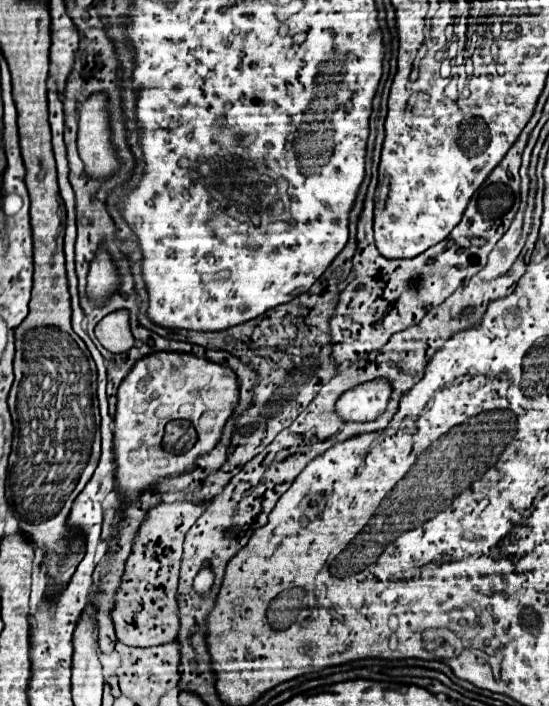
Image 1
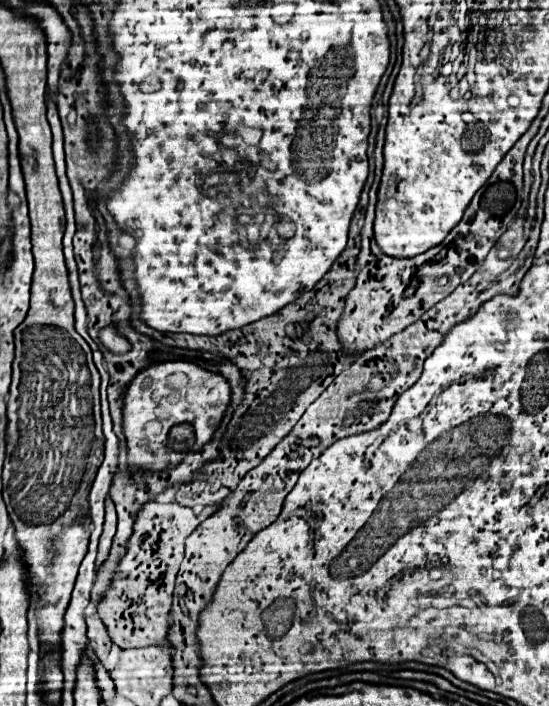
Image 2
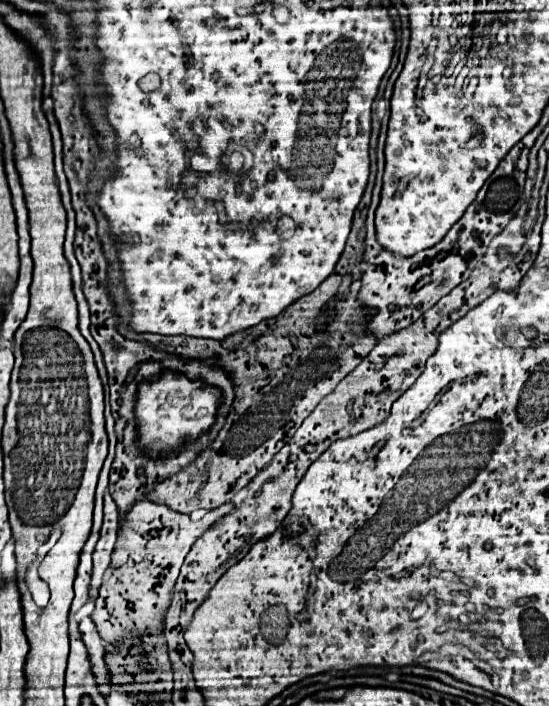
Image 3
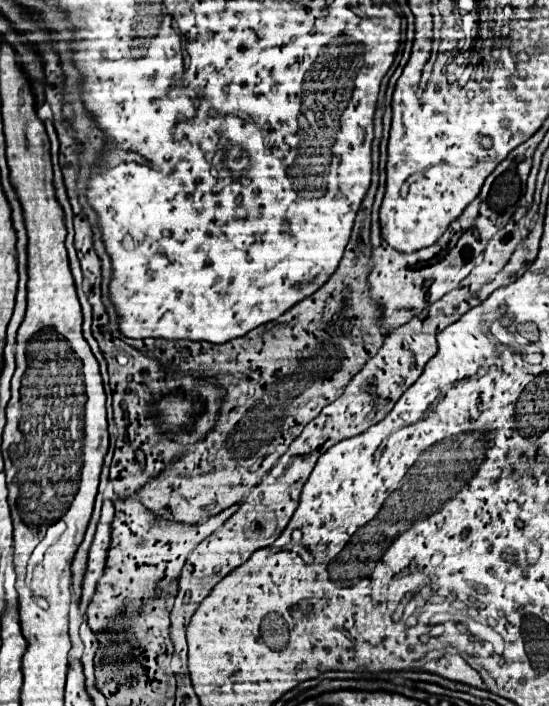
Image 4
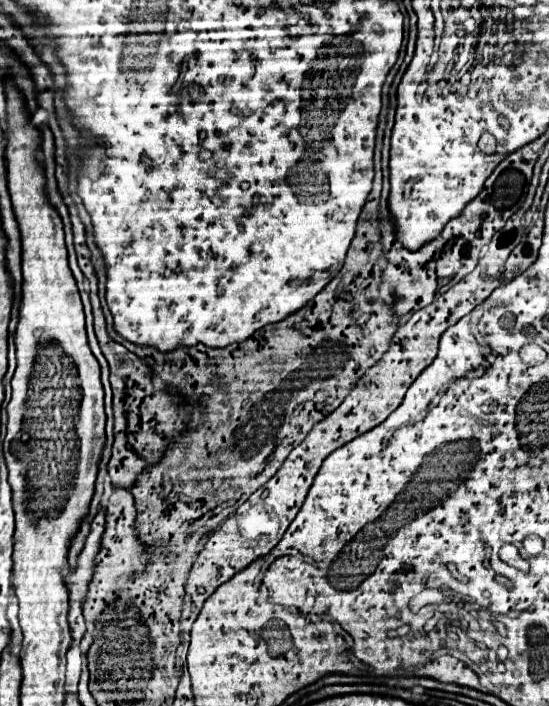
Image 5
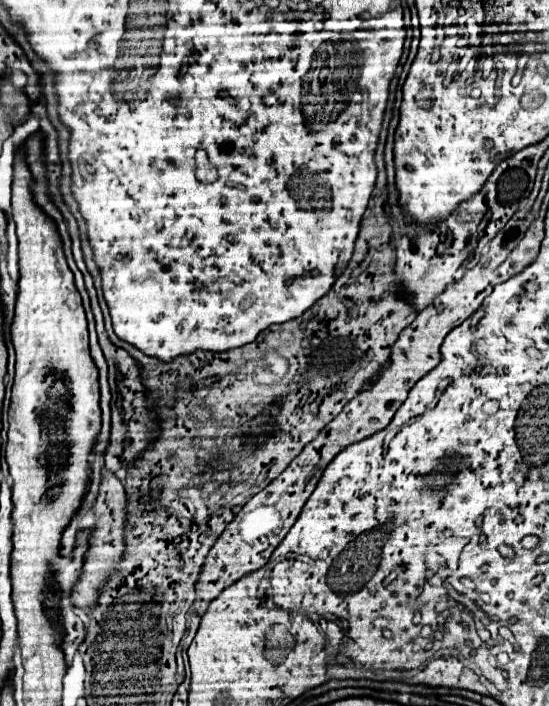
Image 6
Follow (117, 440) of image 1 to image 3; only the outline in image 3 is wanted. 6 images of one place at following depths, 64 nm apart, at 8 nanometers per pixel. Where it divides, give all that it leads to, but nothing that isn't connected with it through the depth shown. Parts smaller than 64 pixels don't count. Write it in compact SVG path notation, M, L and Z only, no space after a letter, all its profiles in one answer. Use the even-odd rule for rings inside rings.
M164 370L158 380L144 382L138 388L138 400L136 400L136 418L138 418L138 444L142 450L148 452L148 456L164 456L180 446L180 442L188 436L200 436L206 432L214 420L216 410L220 404L220 390L208 384L202 384L202 380L188 380L184 374L174 374L170 370Z

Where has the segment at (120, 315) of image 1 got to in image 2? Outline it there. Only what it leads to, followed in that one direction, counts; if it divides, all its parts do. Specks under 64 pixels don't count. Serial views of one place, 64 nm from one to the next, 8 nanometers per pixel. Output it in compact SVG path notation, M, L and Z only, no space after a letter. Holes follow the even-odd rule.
M108 326L108 328L100 330L100 340L102 340L102 344L104 344L108 350L112 350L114 354L124 354L124 352L128 352L128 342L116 332L114 326Z

